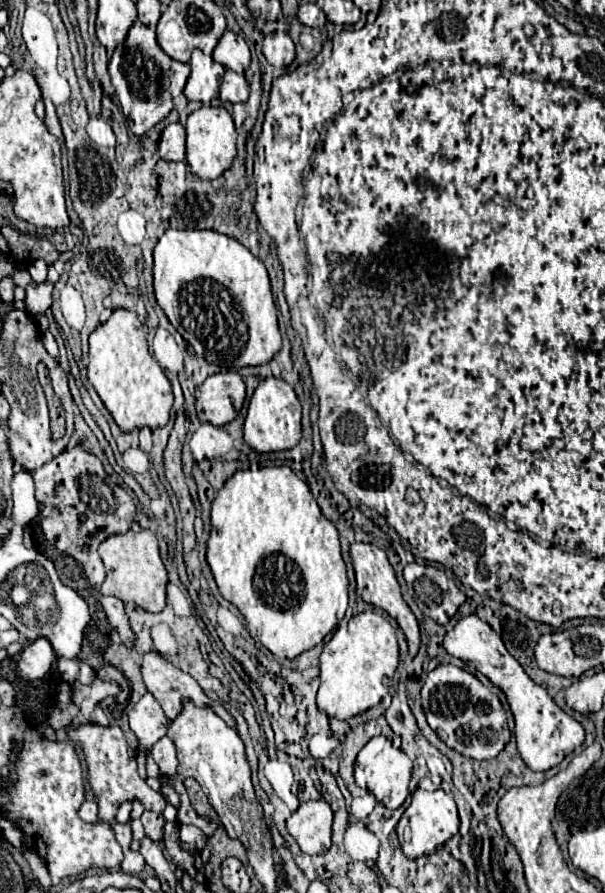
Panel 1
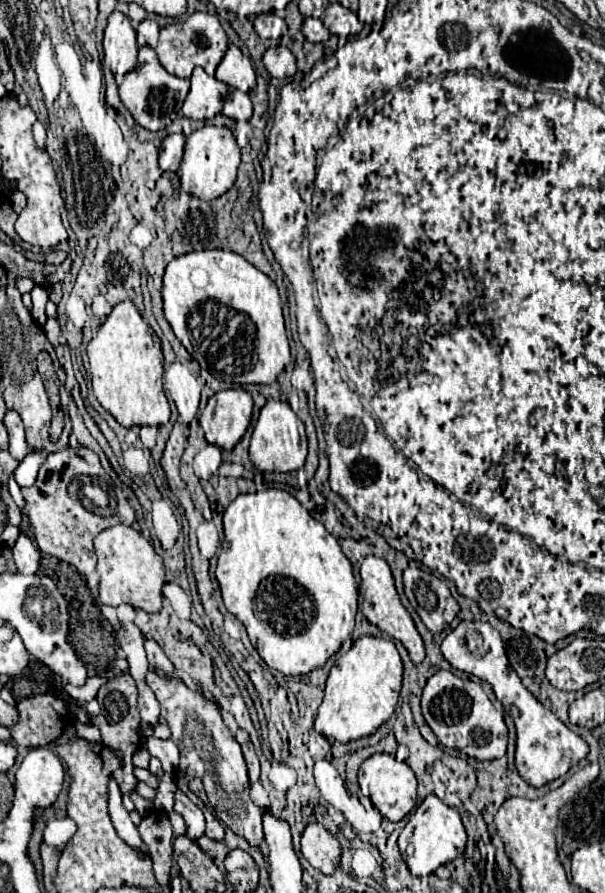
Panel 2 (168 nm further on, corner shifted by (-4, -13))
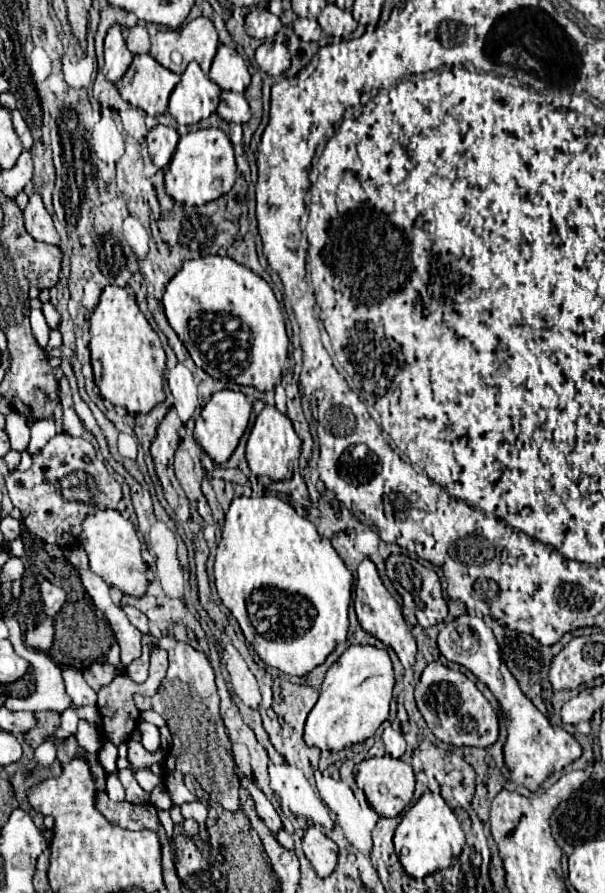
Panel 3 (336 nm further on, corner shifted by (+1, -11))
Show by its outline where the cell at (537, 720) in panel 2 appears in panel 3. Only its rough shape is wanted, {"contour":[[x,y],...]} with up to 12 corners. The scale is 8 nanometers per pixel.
{"contour":[[460,616],[438,648],[500,702],[512,780],[530,792],[580,758],[520,690],[492,630]]}

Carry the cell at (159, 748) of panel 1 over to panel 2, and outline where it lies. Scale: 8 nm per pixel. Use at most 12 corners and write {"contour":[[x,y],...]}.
{"contour":[[147,738],[145,748],[165,772],[179,766],[179,748],[171,740]]}

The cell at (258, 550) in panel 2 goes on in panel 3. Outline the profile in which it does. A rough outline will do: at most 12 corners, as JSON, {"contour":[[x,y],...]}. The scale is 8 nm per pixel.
{"contour":[[280,498],[230,504],[214,576],[260,660],[346,640],[352,574]]}

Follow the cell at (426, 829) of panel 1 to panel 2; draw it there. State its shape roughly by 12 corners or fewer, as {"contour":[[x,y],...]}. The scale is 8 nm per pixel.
{"contour":[[433,794],[399,834],[413,876],[465,850],[461,816]]}

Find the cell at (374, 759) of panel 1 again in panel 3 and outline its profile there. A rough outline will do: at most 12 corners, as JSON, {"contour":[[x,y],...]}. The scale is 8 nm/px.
{"contour":[[388,754],[362,760],[355,781],[372,808],[398,816],[412,800],[412,768]]}

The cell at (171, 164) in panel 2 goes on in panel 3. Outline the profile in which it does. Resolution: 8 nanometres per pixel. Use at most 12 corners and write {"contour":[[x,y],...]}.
{"contour":[[154,126],[146,134],[148,152],[158,168],[170,164],[178,132]]}

